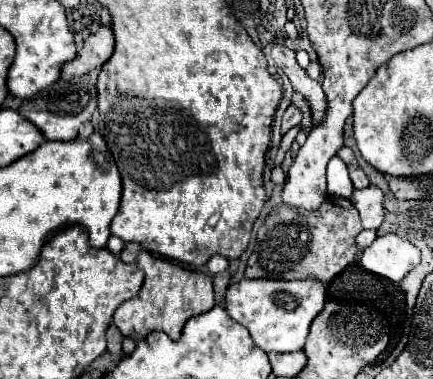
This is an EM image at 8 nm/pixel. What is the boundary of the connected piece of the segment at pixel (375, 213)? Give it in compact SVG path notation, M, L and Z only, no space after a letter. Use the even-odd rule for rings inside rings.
M370 184L364 190L354 190L350 201L358 208L364 228L376 230L382 224L382 220L384 220L384 208L382 208L384 194L378 186Z

